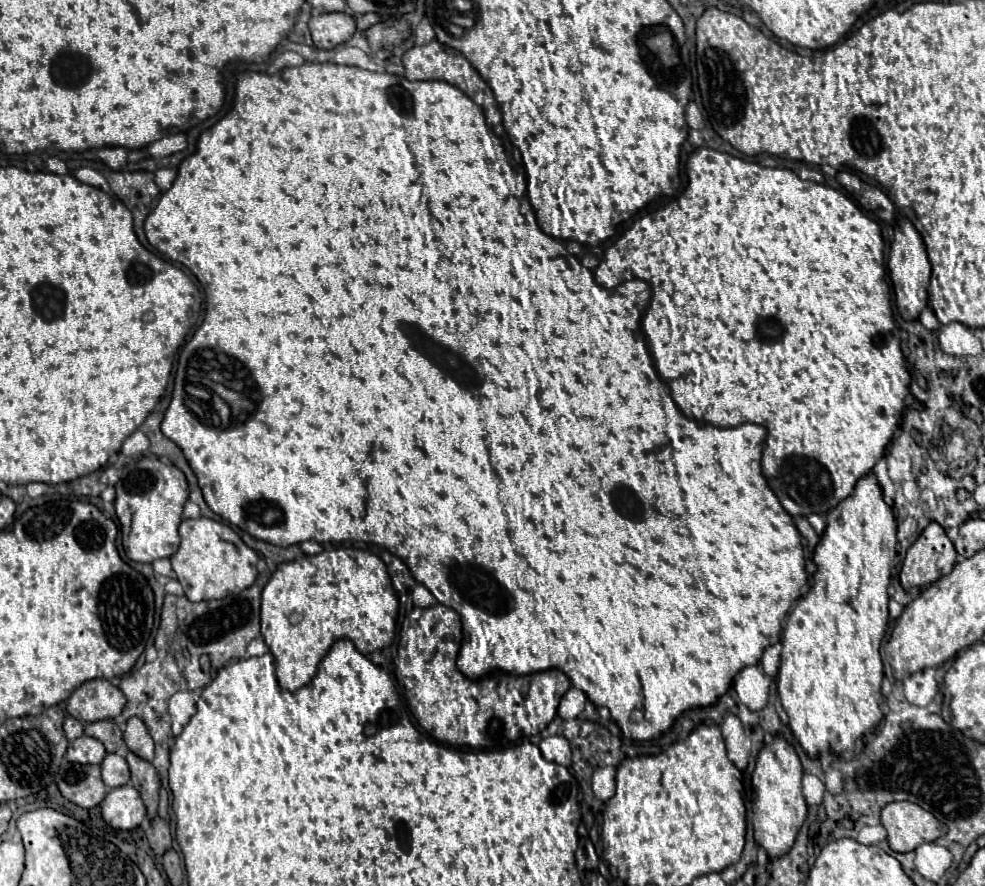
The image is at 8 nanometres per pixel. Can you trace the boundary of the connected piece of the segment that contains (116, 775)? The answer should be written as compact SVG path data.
M107 754L105 756L105 760L101 762L101 774L103 774L103 782L109 788L129 784L129 778L131 778L125 758L119 754Z

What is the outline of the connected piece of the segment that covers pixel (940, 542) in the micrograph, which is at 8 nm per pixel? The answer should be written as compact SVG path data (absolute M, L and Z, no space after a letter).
M931 522L907 550L901 570L901 586L911 590L931 584L941 574L949 574L955 560L957 552L945 528L937 522Z

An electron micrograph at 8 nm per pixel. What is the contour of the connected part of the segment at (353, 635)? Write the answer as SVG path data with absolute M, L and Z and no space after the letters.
M323 550L317 556L301 556L299 560L279 564L263 588L261 600L261 636L275 656L279 686L289 692L307 686L315 678L317 666L327 650L341 638L353 640L361 654L371 654L375 650L387 648L395 638L397 606L397 594L383 560L365 550Z

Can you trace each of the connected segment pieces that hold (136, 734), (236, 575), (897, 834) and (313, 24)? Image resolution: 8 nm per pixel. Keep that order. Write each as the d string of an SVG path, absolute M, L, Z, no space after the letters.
M133 716L127 720L127 728L123 732L125 744L131 752L135 752L137 756L141 756L143 760L153 760L153 738L149 736L145 724L141 718Z
M211 518L183 520L179 526L179 536L181 546L177 554L171 556L171 564L185 596L191 602L223 600L225 596L243 592L255 582L259 554L251 550L231 526L219 524Z
M913 802L887 804L881 810L881 824L887 830L887 840L889 840L889 846L893 852L913 852L917 846L921 846L925 842L933 842L947 832L945 824L941 824L931 812L923 810L921 806L917 806Z
M343 12L319 14L309 20L309 30L315 48L331 50L353 36L355 20Z

